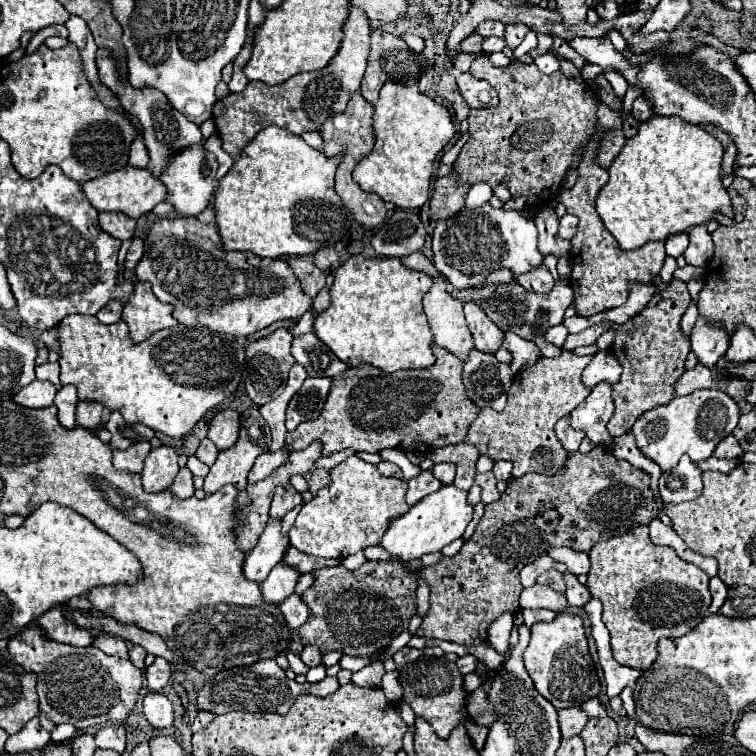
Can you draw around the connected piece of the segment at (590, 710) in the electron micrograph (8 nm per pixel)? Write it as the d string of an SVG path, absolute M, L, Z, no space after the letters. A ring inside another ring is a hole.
M597 698L591 700L591 702L585 702L585 704L583 704L583 710L585 710L585 714L589 714L589 718L601 718L601 716L607 714L605 708L599 704Z

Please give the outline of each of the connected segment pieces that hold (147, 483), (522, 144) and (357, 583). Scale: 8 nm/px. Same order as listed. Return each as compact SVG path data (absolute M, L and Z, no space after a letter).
M161 446L149 452L145 458L145 468L141 472L145 492L163 492L171 488L177 476L177 452L169 446Z
M477 56L475 62L471 64L469 72L471 72L475 78L487 80L487 82L497 90L497 94L499 94L499 106L497 106L497 108L485 108L485 110L471 110L471 114L469 114L469 118L467 118L467 122L469 122L469 140L467 140L467 144L463 146L463 150L461 150L461 154L457 156L457 160L453 162L451 176L453 176L457 182L467 182L467 184L485 182L485 184L489 184L491 188L503 184L503 186L511 192L511 198L527 198L527 206L533 208L533 210L539 210L539 208L547 206L547 204L555 198L555 190L561 190L561 184L563 184L563 180L565 180L567 166L573 162L575 152L577 152L577 150L581 152L581 148L587 144L587 140L589 140L589 136L591 136L591 132L593 132L593 128L595 128L595 120L597 120L597 116L595 116L595 112L597 112L597 100L591 96L591 90L587 90L585 82L569 80L569 78L563 76L561 70L557 70L557 72L553 72L553 74L543 74L543 72L539 72L539 68L537 68L535 64L511 62L507 68L495 68L495 66L487 60L487 56Z
M371 560L353 572L335 566L311 574L315 578L313 586L301 596L309 608L309 618L297 630L297 636L303 646L313 644L321 654L337 650L349 656L371 656L407 630L415 614L417 580L401 562Z

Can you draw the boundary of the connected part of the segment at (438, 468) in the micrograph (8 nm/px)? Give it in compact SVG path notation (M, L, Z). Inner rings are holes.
M435 464L433 466L433 476L437 478L437 480L441 480L443 484L451 484L453 482L453 478L455 478L455 464Z

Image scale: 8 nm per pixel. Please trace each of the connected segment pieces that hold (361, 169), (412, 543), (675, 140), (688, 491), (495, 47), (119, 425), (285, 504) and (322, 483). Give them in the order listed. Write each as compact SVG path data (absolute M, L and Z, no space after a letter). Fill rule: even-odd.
M385 82L373 108L375 146L355 166L353 180L365 192L375 192L385 202L393 202L399 208L421 208L429 198L435 158L457 132L449 110L421 94L419 88L409 88L399 82Z
M453 484L441 486L437 492L425 496L415 506L411 506L403 516L395 518L395 522L391 522L387 532L383 534L379 546L403 562L421 558L423 554L441 552L443 546L461 538L467 524L471 522L471 516L473 516L473 506L467 504L467 492L457 490Z
M651 116L647 122L639 124L635 136L627 138L625 146L607 168L609 180L599 190L595 202L597 214L623 250L639 248L649 240L665 240L675 232L689 232L693 226L709 222L715 210L721 210L733 218L729 194L721 184L721 158L721 142L701 126L687 124L679 116Z
M683 456L673 470L663 472L659 478L661 498L669 504L695 500L701 494L701 488L701 470L687 456Z
M485 38L483 40L483 50L485 54L491 54L491 52L501 52L505 48L505 38Z
M111 412L111 418L105 428L111 432L111 448L119 450L125 450L135 442L149 442L155 436L155 432L143 424L127 424L119 412Z
M279 488L279 490L275 490L269 514L271 514L271 518L283 518L289 510L293 510L295 506L301 506L301 504L303 504L303 498L295 488L291 488L291 490Z
M315 470L313 474L305 474L305 478L307 478L307 482L309 482L309 492L311 492L313 496L317 496L317 492L319 492L321 488L325 488L325 486L331 484L331 476L329 476L327 470Z

